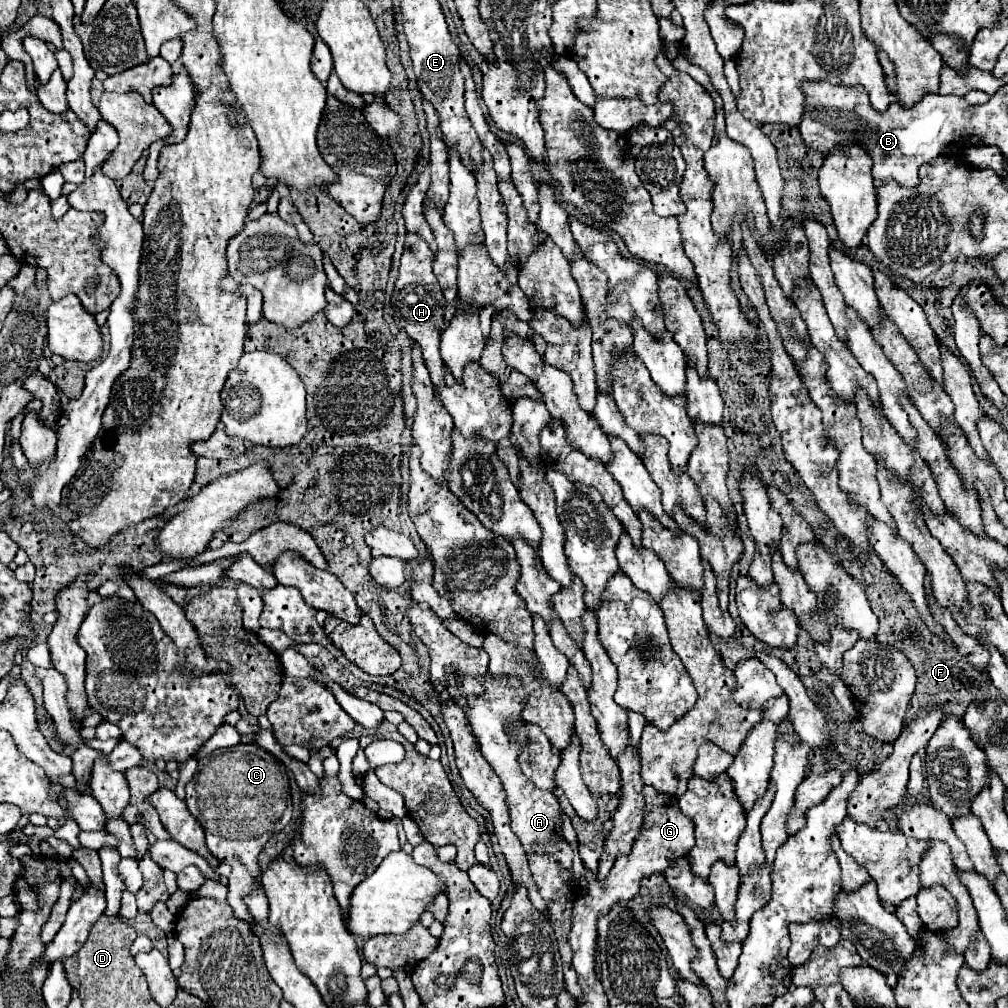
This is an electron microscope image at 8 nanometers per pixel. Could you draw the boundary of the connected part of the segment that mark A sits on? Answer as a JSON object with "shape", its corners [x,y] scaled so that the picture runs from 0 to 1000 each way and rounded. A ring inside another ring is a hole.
{"shape":[[[485,668],[481,670],[479,680],[481,680],[481,689],[465,691],[465,717],[475,733],[475,743],[503,785],[507,820],[513,826],[513,830],[517,832],[521,846],[531,848],[531,844],[543,844],[543,836],[547,836],[551,832],[559,832],[555,795],[547,785],[533,783],[517,767],[517,761],[513,757],[513,747],[517,741],[513,737],[509,737],[501,727],[503,717],[517,713],[515,707],[517,707],[517,697],[519,697],[521,686],[515,682],[513,674],[507,674],[507,676],[505,674],[487,674]]]}

